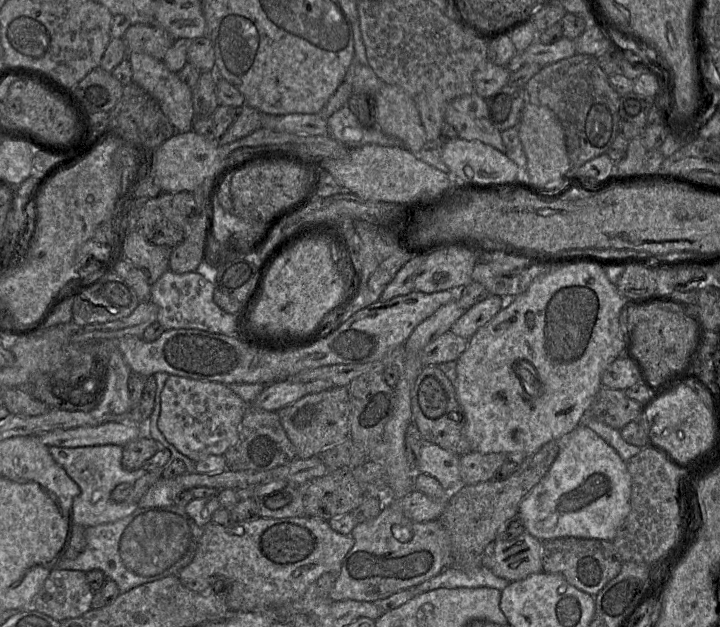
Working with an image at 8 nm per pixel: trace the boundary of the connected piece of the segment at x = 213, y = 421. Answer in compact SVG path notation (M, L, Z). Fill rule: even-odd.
M170 375L160 394L157 425L170 444L197 463L210 455L224 455L237 442L246 406L247 404L226 384Z

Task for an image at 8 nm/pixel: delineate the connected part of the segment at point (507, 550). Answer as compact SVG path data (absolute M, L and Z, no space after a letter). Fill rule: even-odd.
M528 533L506 541L495 541L490 548L493 556L491 571L509 582L518 581L543 571L542 541Z

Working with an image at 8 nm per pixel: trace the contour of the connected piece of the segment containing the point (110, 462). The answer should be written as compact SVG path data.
M114 444L87 447L51 446L49 452L80 488L80 494L74 498L72 503L73 524L87 528L112 523L131 515L138 508L137 505L130 505L126 501L116 503L111 500L111 493L117 485L121 483L134 484L140 477L149 472L141 468L133 471L124 469L122 446Z

